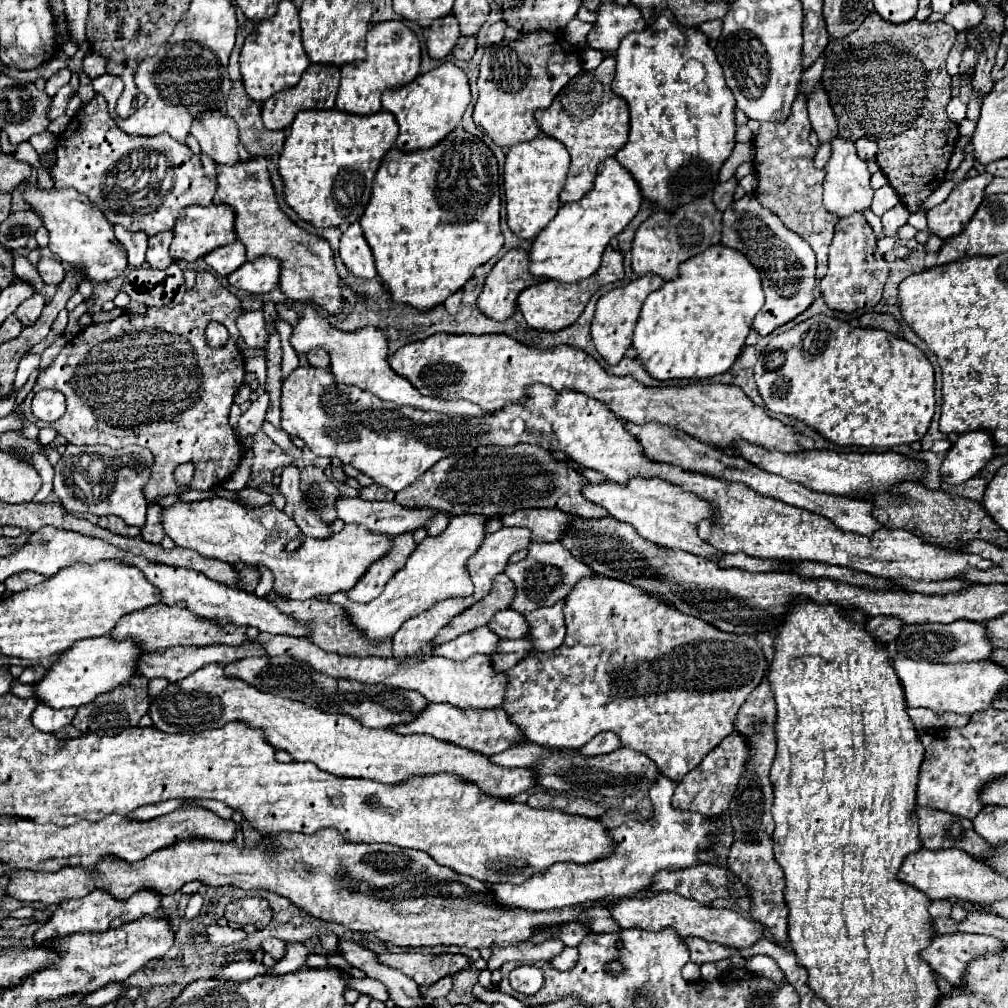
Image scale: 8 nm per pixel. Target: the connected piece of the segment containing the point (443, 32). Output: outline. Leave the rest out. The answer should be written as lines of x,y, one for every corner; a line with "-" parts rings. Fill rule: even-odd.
445,16
441,20
435,20
433,26
429,28
429,38
427,38
427,52
431,58
439,60
451,54
453,46
457,44
459,38
459,28
457,28
457,18
455,16

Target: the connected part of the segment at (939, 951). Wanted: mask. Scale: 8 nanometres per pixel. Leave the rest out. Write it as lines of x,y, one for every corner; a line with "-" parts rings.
957,932
957,934
933,936
931,944
923,948
919,954
937,974
947,978
953,986
957,986
963,978
969,960
981,954
1001,952
1001,950
1005,950
1005,944
993,936

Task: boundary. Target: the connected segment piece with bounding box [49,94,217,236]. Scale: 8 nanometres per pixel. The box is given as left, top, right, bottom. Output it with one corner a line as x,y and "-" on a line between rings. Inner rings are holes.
95,94
95,98
89,100
75,118
71,118
71,124
59,136
57,160
49,174
55,180
55,186
71,186
85,194
97,208
101,208
111,224
121,224
129,232
145,232
149,236
171,230
177,216
187,206
211,206
217,190
217,180
205,174
199,156
195,156
187,144
173,140
169,134
129,136
121,132
107,112
105,98
99,94

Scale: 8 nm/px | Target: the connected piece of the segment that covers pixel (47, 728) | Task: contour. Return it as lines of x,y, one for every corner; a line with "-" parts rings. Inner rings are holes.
39,702
31,714
31,720
33,720
35,728
39,728
41,732
55,732
55,730
69,726
73,716
75,716
75,708
55,710
55,708
49,708
47,704

